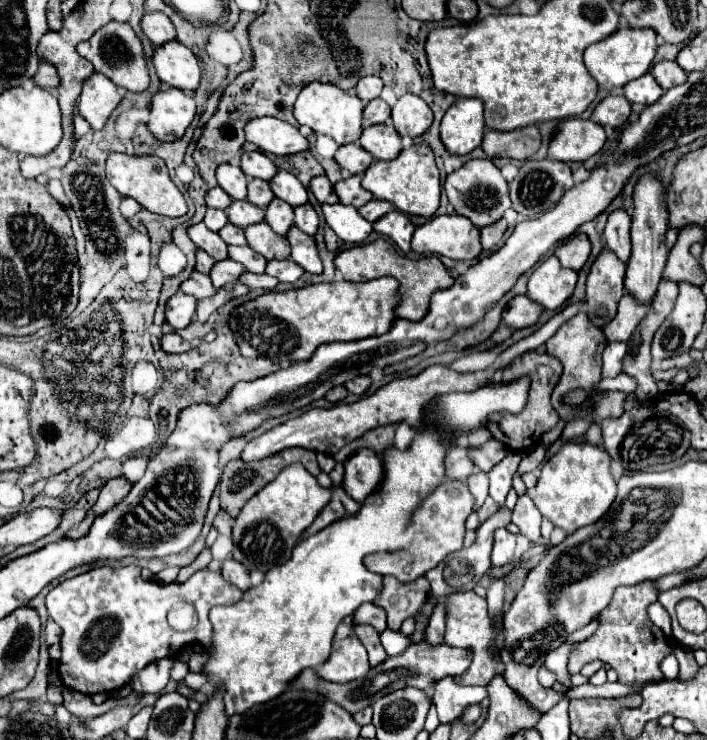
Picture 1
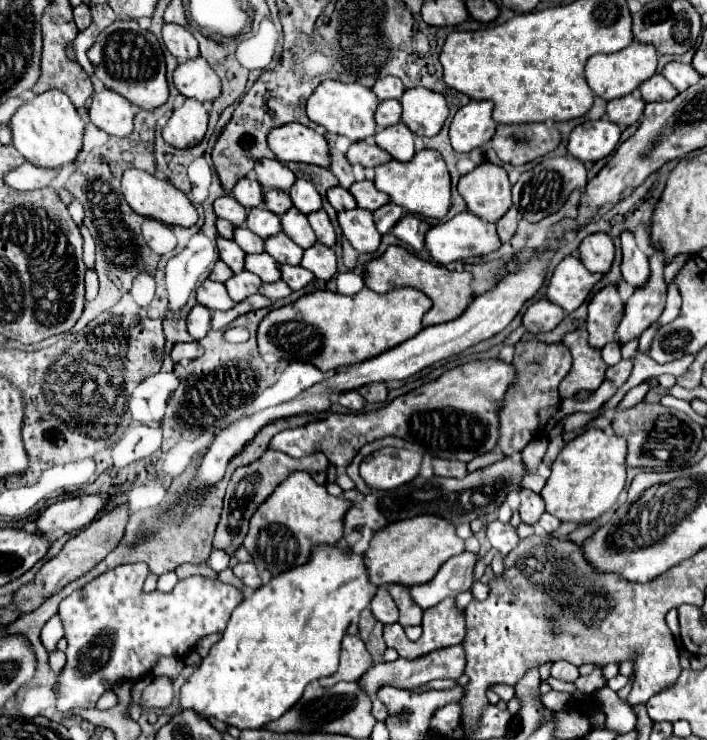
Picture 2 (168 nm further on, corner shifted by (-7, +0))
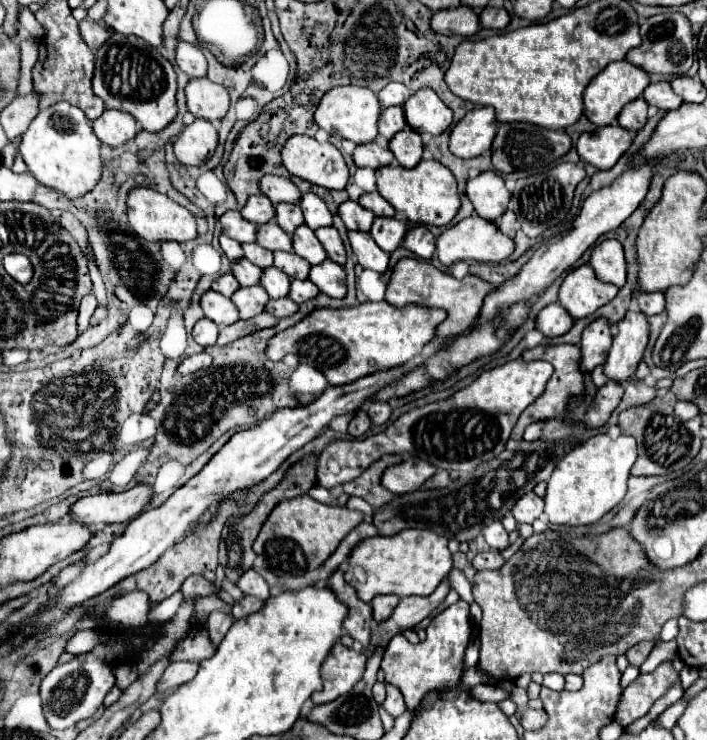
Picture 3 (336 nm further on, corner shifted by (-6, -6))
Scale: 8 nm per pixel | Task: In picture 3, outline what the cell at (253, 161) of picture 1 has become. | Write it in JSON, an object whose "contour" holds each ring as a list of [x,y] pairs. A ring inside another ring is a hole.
{"contour":[[[263,176],[261,178],[261,192],[273,202],[273,204],[281,204],[281,202],[289,202],[289,204],[297,204],[301,198],[299,188],[283,176]]]}

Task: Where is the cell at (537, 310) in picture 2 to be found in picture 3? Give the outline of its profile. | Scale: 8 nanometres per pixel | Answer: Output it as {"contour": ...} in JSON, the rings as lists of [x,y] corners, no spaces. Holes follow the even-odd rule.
{"contour":[[[549,304],[537,316],[537,330],[541,330],[547,338],[563,336],[571,330],[573,318],[563,310],[561,304]]]}

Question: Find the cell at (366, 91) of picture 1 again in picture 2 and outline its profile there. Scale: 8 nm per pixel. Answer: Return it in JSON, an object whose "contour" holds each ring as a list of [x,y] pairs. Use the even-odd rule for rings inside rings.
{"contour":[[[384,76],[380,80],[376,80],[376,84],[372,86],[372,92],[380,98],[380,100],[388,100],[388,98],[400,98],[404,94],[404,84],[394,78],[394,76]]]}

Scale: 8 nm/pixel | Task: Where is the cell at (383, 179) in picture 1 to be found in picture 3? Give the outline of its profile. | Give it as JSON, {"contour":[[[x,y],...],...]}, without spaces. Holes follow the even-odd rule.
{"contour":[[[421,160],[415,168],[403,166],[383,166],[377,170],[377,190],[379,194],[413,224],[433,224],[445,226],[453,220],[461,206],[455,176],[437,160]]]}

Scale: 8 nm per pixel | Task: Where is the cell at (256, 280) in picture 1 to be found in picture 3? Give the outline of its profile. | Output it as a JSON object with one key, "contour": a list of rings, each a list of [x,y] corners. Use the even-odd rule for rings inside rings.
{"contour":[[[279,298],[279,300],[269,300],[267,304],[267,312],[273,314],[275,318],[285,318],[285,316],[293,316],[299,310],[299,306],[291,300],[291,298]]]}

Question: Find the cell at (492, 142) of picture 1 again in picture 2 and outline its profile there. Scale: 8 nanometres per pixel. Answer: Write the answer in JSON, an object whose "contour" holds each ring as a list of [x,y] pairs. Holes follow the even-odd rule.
{"contour":[[[500,124],[492,138],[492,148],[502,162],[520,166],[532,162],[560,144],[560,132],[548,124]]]}

